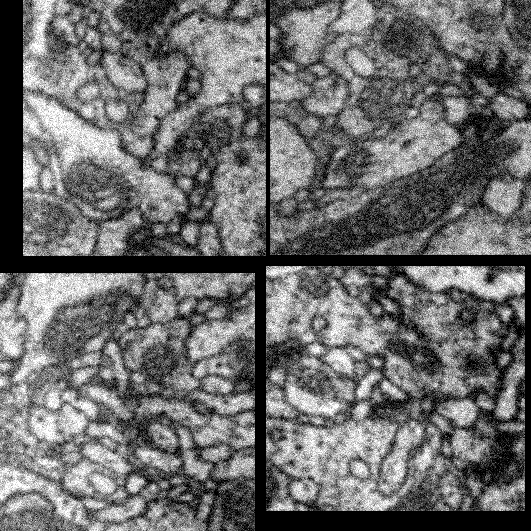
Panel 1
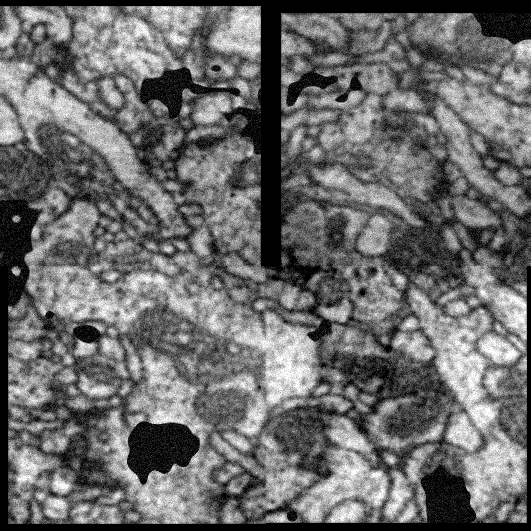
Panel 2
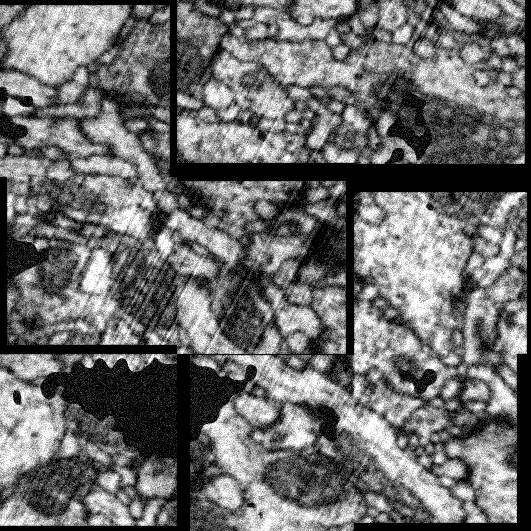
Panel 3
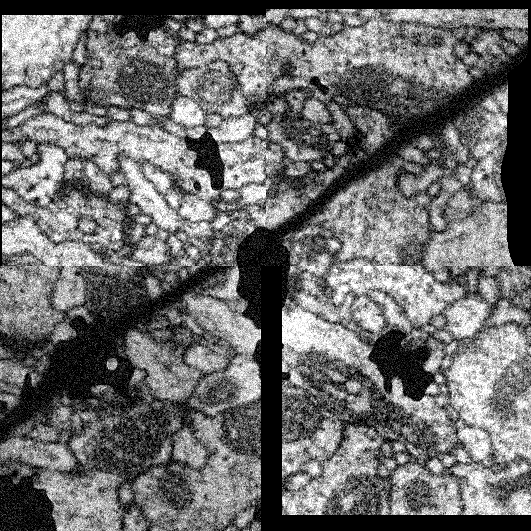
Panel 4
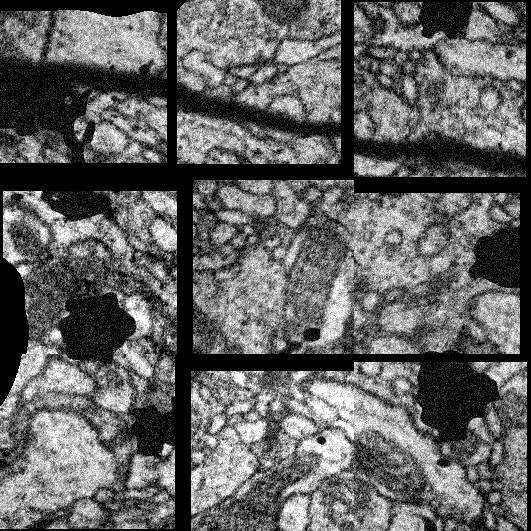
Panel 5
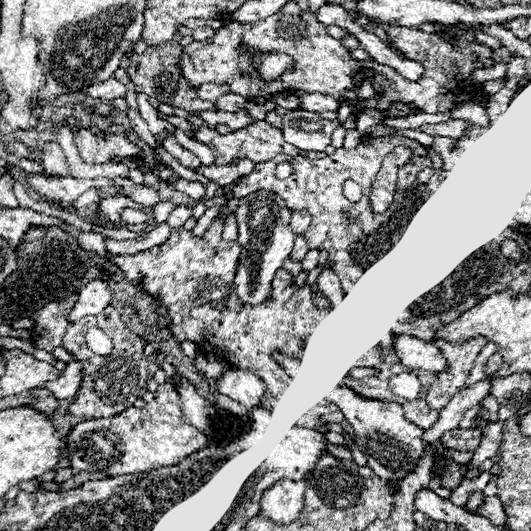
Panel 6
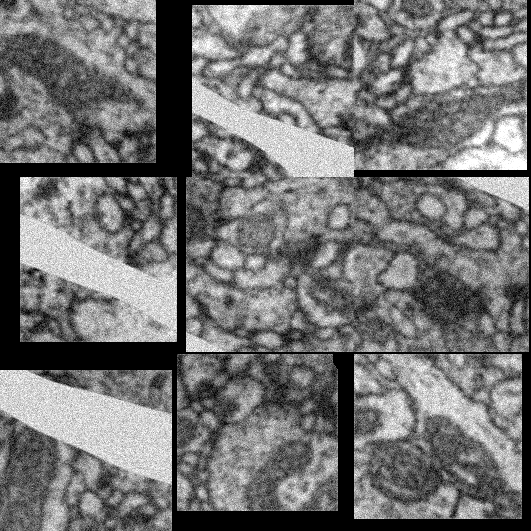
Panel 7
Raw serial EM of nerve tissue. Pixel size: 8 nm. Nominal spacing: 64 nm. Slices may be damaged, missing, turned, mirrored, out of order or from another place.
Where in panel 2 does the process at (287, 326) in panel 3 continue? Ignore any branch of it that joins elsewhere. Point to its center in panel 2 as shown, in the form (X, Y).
(59, 27)

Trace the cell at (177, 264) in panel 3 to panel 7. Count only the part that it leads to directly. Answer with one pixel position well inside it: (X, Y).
(487, 237)

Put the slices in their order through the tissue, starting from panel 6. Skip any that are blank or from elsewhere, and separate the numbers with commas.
6, 1, 5, 7, 4, 2, 3

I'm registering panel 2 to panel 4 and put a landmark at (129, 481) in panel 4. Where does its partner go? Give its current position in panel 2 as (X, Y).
(401, 456)

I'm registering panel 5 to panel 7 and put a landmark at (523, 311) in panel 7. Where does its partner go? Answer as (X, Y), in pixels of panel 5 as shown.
(269, 329)

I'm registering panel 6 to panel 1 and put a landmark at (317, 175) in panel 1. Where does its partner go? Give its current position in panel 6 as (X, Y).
(67, 453)

